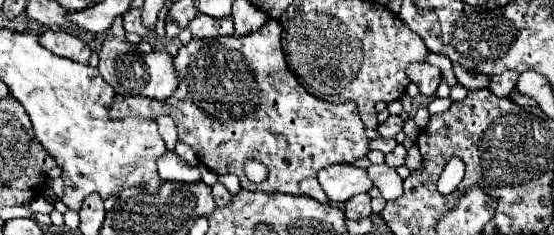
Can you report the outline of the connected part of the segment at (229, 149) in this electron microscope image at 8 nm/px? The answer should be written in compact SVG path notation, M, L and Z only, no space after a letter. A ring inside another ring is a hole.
M269 19L257 33L245 37L215 37L215 39L191 39L187 45L181 45L179 53L173 59L179 85L175 93L165 101L117 95L111 117L143 117L157 119L169 115L177 129L179 139L195 151L199 161L215 171L217 175L233 173L239 177L241 187L249 191L267 191L267 193L289 193L289 195L307 195L321 203L329 203L327 193L317 181L317 171L331 163L349 163L369 155L369 137L365 135L365 125L359 117L357 103L327 103L309 95L303 85L289 71L283 51L281 51L281 25L279 21ZM245 161L261 161L269 169L269 177L263 183L251 183L245 177Z

